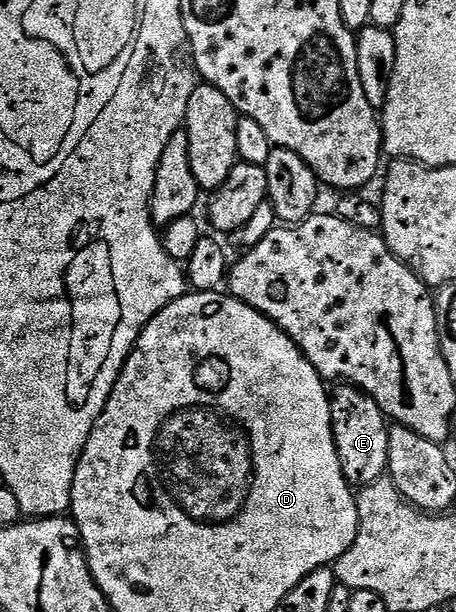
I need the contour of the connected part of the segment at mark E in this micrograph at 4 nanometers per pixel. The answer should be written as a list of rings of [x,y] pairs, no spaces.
[[[349,382],[333,387],[331,443],[336,456],[344,467],[344,476],[349,485],[367,486],[381,479],[388,471],[388,429],[389,421],[373,396]]]

